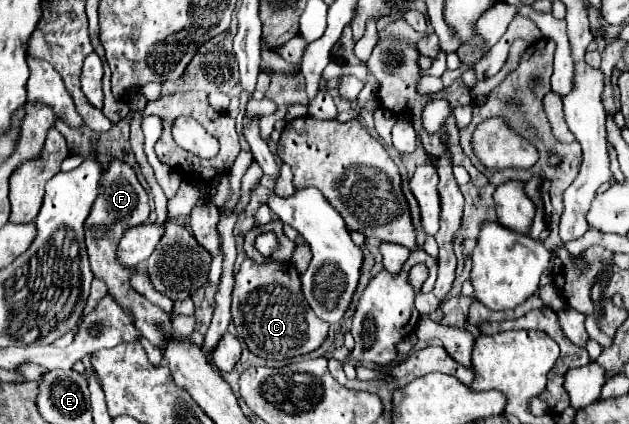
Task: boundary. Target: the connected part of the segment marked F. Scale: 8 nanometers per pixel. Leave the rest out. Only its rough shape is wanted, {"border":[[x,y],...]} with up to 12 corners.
{"border":[[114,160],[86,218],[86,248],[136,330],[156,348],[166,314],[130,286],[118,262],[122,234],[150,214],[134,170]]}

